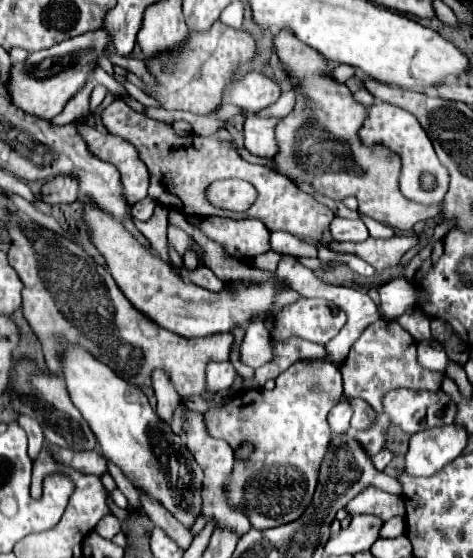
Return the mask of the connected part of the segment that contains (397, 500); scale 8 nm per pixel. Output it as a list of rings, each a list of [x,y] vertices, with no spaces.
[[[365,489],[361,495],[357,495],[353,501],[347,503],[349,511],[369,511],[375,515],[381,515],[385,521],[391,519],[393,515],[405,515],[405,505],[403,499],[399,495],[391,495],[391,493],[383,493],[379,489]]]

